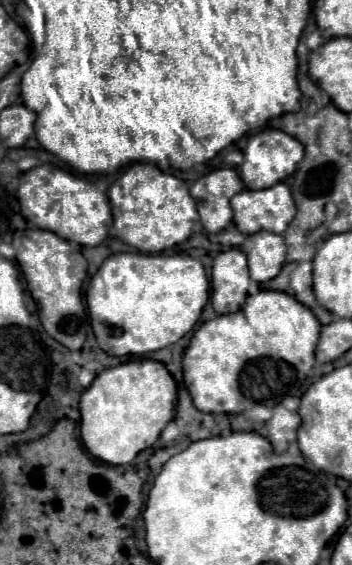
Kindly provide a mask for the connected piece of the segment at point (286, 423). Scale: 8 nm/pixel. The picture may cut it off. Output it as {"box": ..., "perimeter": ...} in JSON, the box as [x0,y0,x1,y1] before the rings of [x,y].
{"box":[266,404,300,452],"perimeter":[[[282,404],[274,408],[274,414],[266,422],[266,428],[268,428],[268,440],[276,452],[288,450],[288,446],[296,440],[298,426],[300,426],[298,412],[286,410]]]}

